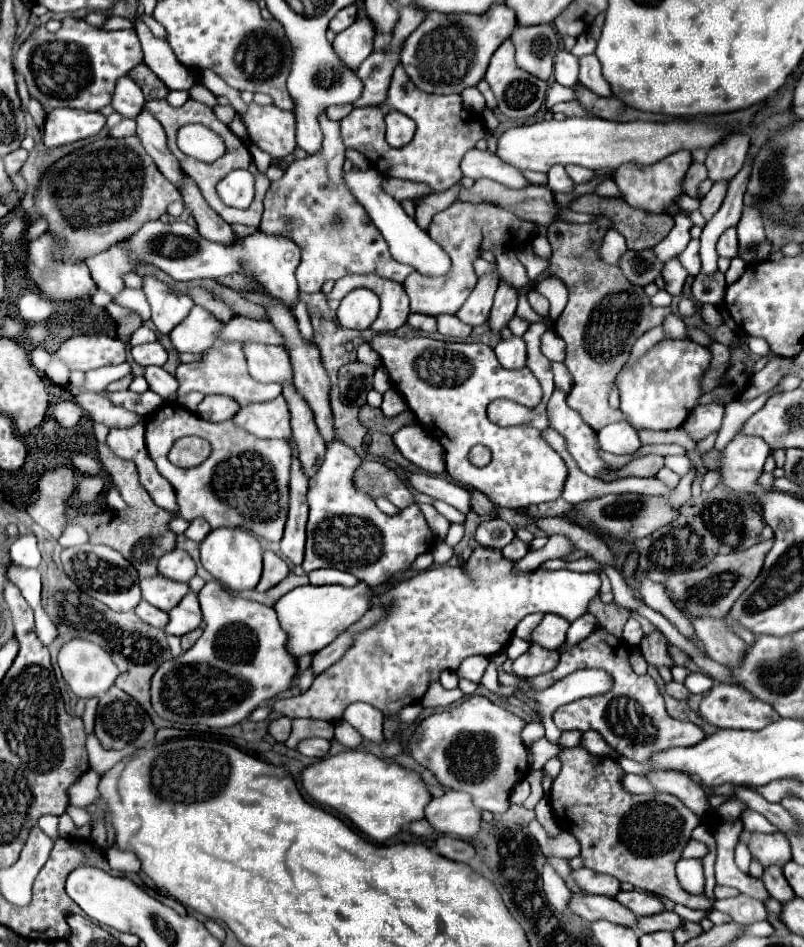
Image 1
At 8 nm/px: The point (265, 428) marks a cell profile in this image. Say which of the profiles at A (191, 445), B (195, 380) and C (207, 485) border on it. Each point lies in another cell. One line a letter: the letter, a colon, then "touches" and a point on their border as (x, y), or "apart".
A: apart
B: touches (261, 401)
C: touches (254, 434)

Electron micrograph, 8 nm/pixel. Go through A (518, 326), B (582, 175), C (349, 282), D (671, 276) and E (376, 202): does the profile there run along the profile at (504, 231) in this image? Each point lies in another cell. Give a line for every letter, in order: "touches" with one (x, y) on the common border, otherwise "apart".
A: apart
B: apart
C: touches (407, 296)
D: apart
E: touches (444, 251)

